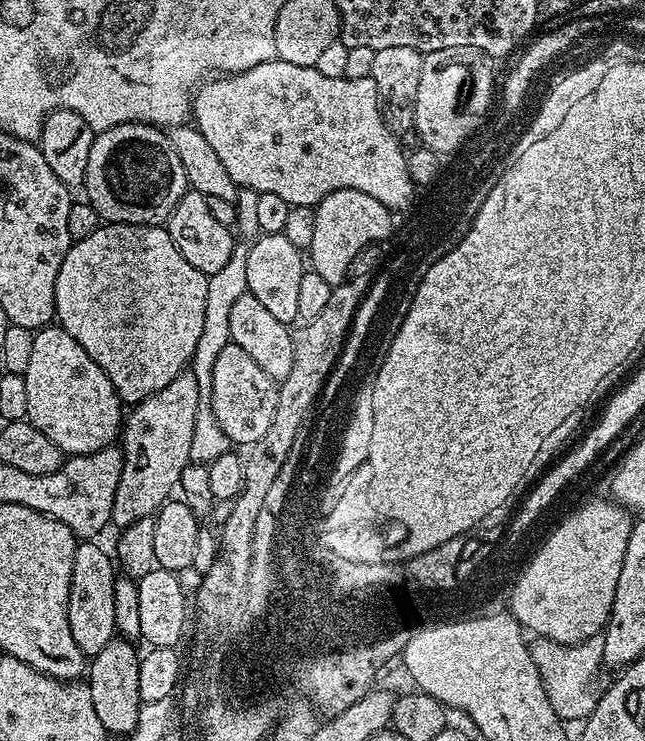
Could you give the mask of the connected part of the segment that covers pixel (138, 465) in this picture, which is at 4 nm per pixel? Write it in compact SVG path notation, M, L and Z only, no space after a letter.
M185 370L178 374L178 378L174 378L174 382L170 382L170 386L162 386L162 390L158 390L154 394L150 394L150 398L140 401L131 409L132 412L127 413L126 419L122 424L122 451L124 461L122 462L122 474L118 478L118 490L114 490L114 510L112 511L112 524L115 527L128 528L116 540L116 552L114 551L115 559L118 561L119 567L122 569L123 575L139 578L150 574L152 568L157 567L156 559L154 558L154 519L158 509L167 502L168 499L177 491L180 479L182 478L182 470L186 470L186 466L192 460L190 454L190 442L194 442L194 418L198 418L198 410L202 406L202 397L198 394L198 382L194 378L194 374L190 370Z

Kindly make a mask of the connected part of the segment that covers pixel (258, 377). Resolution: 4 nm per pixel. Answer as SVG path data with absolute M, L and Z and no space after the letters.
M229 342L228 345L218 354L214 362L214 374L212 375L212 395L210 407L214 418L218 418L218 426L226 432L226 438L233 445L245 444L251 446L259 442L262 434L270 430L270 422L274 422L274 406L278 406L278 384L270 378L242 346Z

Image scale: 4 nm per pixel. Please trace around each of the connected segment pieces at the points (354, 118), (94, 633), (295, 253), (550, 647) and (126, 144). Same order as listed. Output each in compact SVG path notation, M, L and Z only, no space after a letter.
M277 59L262 62L245 72L234 72L221 75L219 78L205 79L195 89L192 98L191 119L194 121L195 127L199 128L202 138L206 138L206 142L210 142L211 148L218 153L218 158L221 160L222 166L226 166L230 178L234 178L234 182L241 189L253 188L253 193L256 194L262 192L278 194L278 198L282 198L282 202L298 208L311 208L321 204L326 197L338 190L362 190L362 194L370 194L370 198L378 198L378 202L382 202L382 206L386 206L389 210L404 208L412 200L414 185L408 173L408 157L405 149L400 149L401 141L392 133L392 129L384 117L378 90L374 86L371 76L350 78L349 80L326 78L326 74L318 74L316 67L293 66L290 62L282 62Z
M80 542L76 545L74 570L70 578L68 617L70 634L88 658L96 656L98 650L102 650L102 646L109 644L117 635L114 622L114 586L118 572L114 567L113 557L109 553L108 556L96 545L96 542Z
M270 232L257 235L256 239L247 245L246 254L246 282L248 283L248 293L258 302L262 302L262 307L269 314L274 314L278 322L291 325L298 317L298 293L302 274L306 271L306 256L301 249L295 248L290 243L290 238L286 238L283 232Z
M537 639L535 643L531 645L534 666L538 666L546 694L560 719L565 722L587 720L598 699L596 679L600 676L600 668L605 667L603 639L584 640L581 644L559 644L553 640Z
M119 124L93 139L82 192L88 195L87 203L98 210L101 221L163 225L187 191L186 170L170 146L167 131L157 125Z

